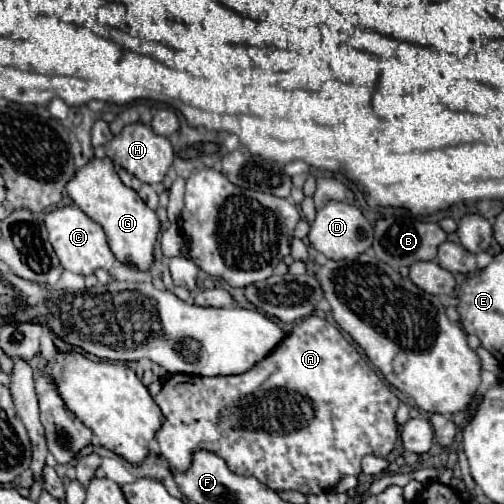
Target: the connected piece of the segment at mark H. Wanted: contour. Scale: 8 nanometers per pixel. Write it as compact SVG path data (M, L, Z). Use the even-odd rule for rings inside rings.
M129 124L121 130L121 134L117 138L113 138L111 142L107 142L103 146L105 156L115 164L119 164L119 168L127 170L129 174L137 176L143 184L157 184L163 180L167 168L173 164L173 148L171 142L167 138L161 138L157 134L153 134L153 130L149 130L149 126L145 124Z

